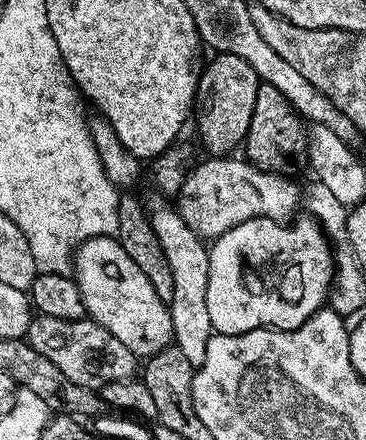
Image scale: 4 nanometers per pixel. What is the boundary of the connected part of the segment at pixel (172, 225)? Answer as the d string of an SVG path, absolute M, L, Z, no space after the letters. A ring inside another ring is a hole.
M156 198L160 199L154 200L152 207L150 203L152 228L162 245L168 267L174 273L174 297L168 304L172 318L172 338L174 345L182 349L186 361L198 365L206 357L206 345L214 338L210 312L206 309L206 285L210 285L209 244L198 233L194 233L186 221L182 221L179 210L173 204L171 207L167 198Z

